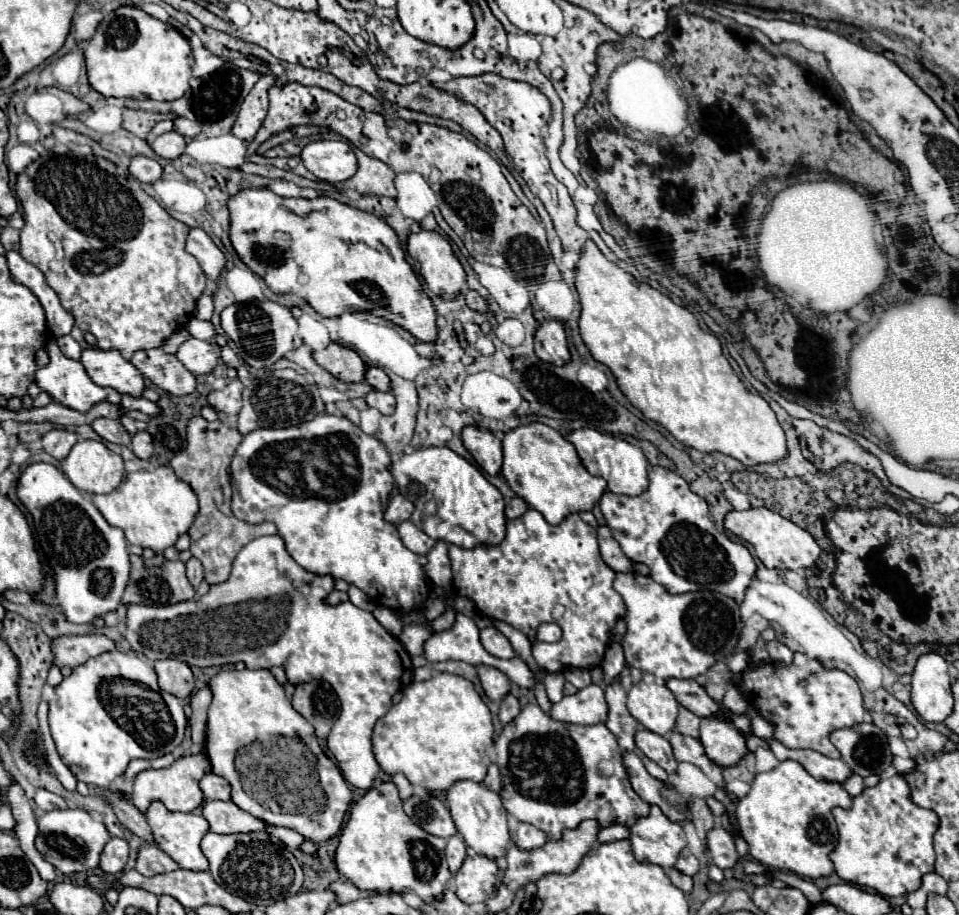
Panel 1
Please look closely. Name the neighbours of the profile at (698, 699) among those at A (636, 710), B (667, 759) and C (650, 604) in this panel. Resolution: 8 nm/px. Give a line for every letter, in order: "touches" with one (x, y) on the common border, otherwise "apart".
A: touches (672, 693)
B: apart
C: touches (681, 679)

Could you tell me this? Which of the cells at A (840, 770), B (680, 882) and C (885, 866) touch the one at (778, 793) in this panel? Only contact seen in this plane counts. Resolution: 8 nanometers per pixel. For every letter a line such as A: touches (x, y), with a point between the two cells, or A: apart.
A: touches (810, 773)
B: apart
C: touches (837, 830)

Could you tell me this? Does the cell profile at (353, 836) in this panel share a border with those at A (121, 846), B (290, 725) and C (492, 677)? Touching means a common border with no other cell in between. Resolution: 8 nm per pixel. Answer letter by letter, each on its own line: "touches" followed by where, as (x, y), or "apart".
A: apart
B: touches (346, 819)
C: apart

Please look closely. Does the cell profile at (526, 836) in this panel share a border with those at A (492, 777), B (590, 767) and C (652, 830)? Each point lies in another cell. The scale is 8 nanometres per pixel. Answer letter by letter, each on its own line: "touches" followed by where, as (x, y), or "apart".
A: apart
B: touches (535, 827)
C: apart

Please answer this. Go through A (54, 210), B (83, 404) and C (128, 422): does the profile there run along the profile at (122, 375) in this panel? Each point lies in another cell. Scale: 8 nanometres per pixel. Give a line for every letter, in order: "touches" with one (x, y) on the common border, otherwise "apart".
A: touches (113, 349)
B: touches (95, 382)
C: apart

